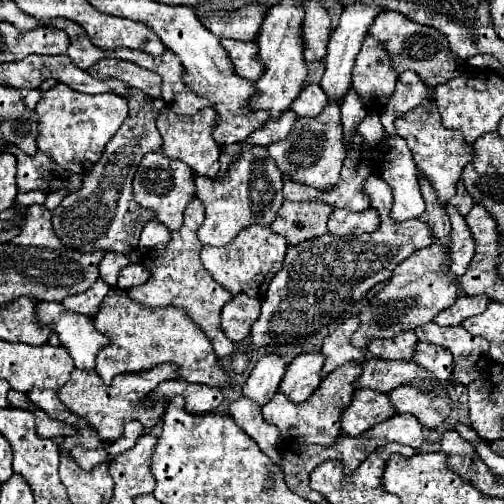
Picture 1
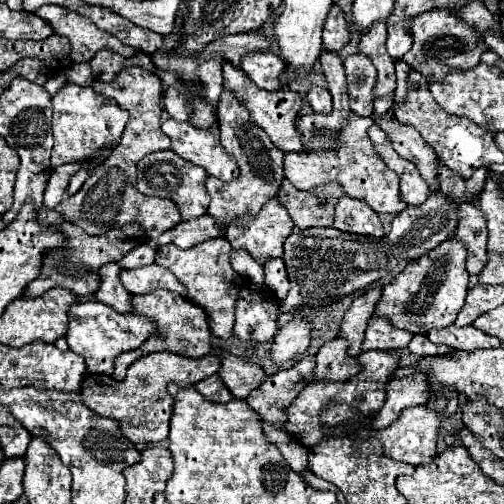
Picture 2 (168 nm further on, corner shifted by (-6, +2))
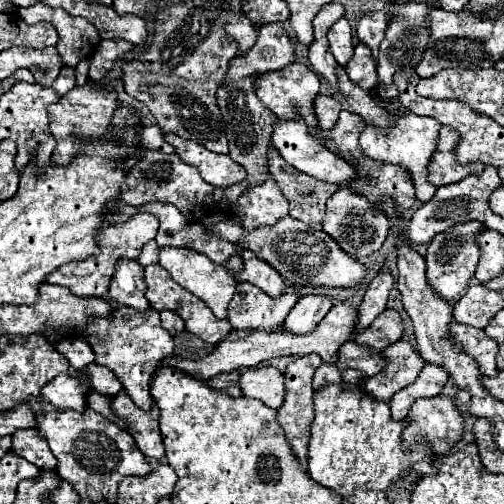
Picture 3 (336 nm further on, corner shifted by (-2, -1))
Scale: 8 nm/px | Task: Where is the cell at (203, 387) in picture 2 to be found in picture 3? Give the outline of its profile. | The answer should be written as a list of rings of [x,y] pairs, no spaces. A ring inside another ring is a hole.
[[[240,371],[218,373],[218,377],[212,377],[208,381],[208,385],[216,387],[218,391],[226,391],[230,397],[238,397],[238,395],[242,395],[242,389],[240,389],[238,381],[240,381]]]

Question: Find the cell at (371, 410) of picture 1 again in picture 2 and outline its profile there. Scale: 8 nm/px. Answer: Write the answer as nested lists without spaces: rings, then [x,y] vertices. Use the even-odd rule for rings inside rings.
[[[422,374],[402,380],[390,380],[386,384],[386,402],[384,406],[370,418],[372,430],[388,428],[404,408],[426,404],[428,400],[428,384]]]

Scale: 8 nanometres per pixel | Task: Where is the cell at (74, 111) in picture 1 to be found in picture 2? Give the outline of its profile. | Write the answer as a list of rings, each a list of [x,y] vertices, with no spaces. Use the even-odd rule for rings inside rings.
[[[78,84],[62,86],[52,98],[52,106],[54,106],[54,118],[52,118],[54,148],[50,158],[52,168],[70,162],[92,160],[102,148],[112,146],[116,140],[120,140],[122,130],[130,118],[128,110],[122,110],[116,100],[96,94],[90,86],[78,86]]]

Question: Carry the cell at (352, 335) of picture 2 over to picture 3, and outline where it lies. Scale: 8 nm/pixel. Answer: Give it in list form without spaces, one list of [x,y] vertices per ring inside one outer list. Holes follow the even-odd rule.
[[[380,271],[370,283],[364,301],[358,305],[358,327],[356,331],[364,331],[384,309],[388,301],[388,293],[394,285],[394,277],[388,271]]]

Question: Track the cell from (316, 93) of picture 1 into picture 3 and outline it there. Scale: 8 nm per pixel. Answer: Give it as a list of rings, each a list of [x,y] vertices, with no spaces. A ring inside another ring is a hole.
[[[320,95],[314,103],[316,107],[316,117],[318,117],[318,123],[322,129],[332,129],[338,121],[338,113],[342,111],[342,105],[340,101],[336,101],[334,97],[330,95]]]

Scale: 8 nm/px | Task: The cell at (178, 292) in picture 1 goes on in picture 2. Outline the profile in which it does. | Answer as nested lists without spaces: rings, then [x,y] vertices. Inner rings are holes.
[[[208,238],[206,242],[200,242],[198,246],[186,250],[174,244],[166,244],[160,246],[156,254],[156,264],[172,270],[172,274],[184,284],[186,298],[204,308],[204,312],[208,314],[210,330],[220,340],[228,340],[232,336],[236,298],[244,288],[242,276],[236,274],[234,268],[230,266],[230,250],[232,248],[230,242],[226,242],[226,238]]]

